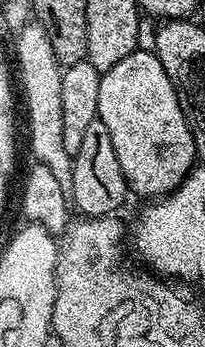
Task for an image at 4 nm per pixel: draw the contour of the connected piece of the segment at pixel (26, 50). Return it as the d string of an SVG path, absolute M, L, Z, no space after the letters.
M30 23L16 34L17 69L21 72L21 89L25 92L25 109L29 112L29 145L38 162L51 171L65 198L72 198L73 154L63 147L63 91L61 75L63 67L51 51L51 39L39 23Z

